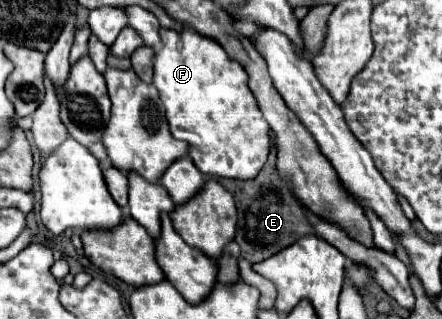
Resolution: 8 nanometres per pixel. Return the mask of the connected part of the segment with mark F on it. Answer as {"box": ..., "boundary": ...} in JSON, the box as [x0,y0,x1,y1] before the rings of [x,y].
{"box":[153,29,269,179],"boundary":[[[161,29],[163,49],[155,53],[155,75],[153,83],[159,89],[159,97],[165,105],[165,117],[169,121],[171,135],[189,143],[189,157],[203,175],[231,177],[231,179],[253,179],[261,171],[269,155],[269,125],[263,119],[261,109],[257,109],[255,97],[247,87],[247,73],[229,61],[221,45],[205,41],[205,37],[195,37],[189,29],[175,33],[173,29]]]}

